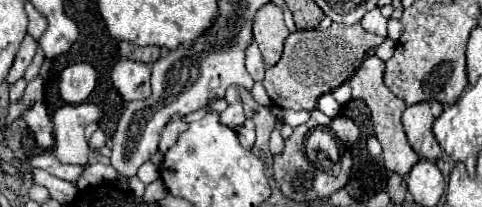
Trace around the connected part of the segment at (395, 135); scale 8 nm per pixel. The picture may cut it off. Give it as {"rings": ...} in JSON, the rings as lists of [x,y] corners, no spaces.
{"rings":[[[368,57],[362,67],[356,71],[356,75],[350,79],[350,87],[352,87],[352,99],[362,99],[368,109],[370,109],[370,119],[374,123],[374,135],[376,139],[382,143],[382,159],[384,159],[384,167],[406,177],[410,173],[410,169],[418,163],[418,155],[412,151],[412,147],[406,141],[406,133],[404,127],[400,123],[400,117],[406,109],[406,103],[402,99],[398,99],[386,85],[384,85],[384,61],[380,61],[378,57]]]}

